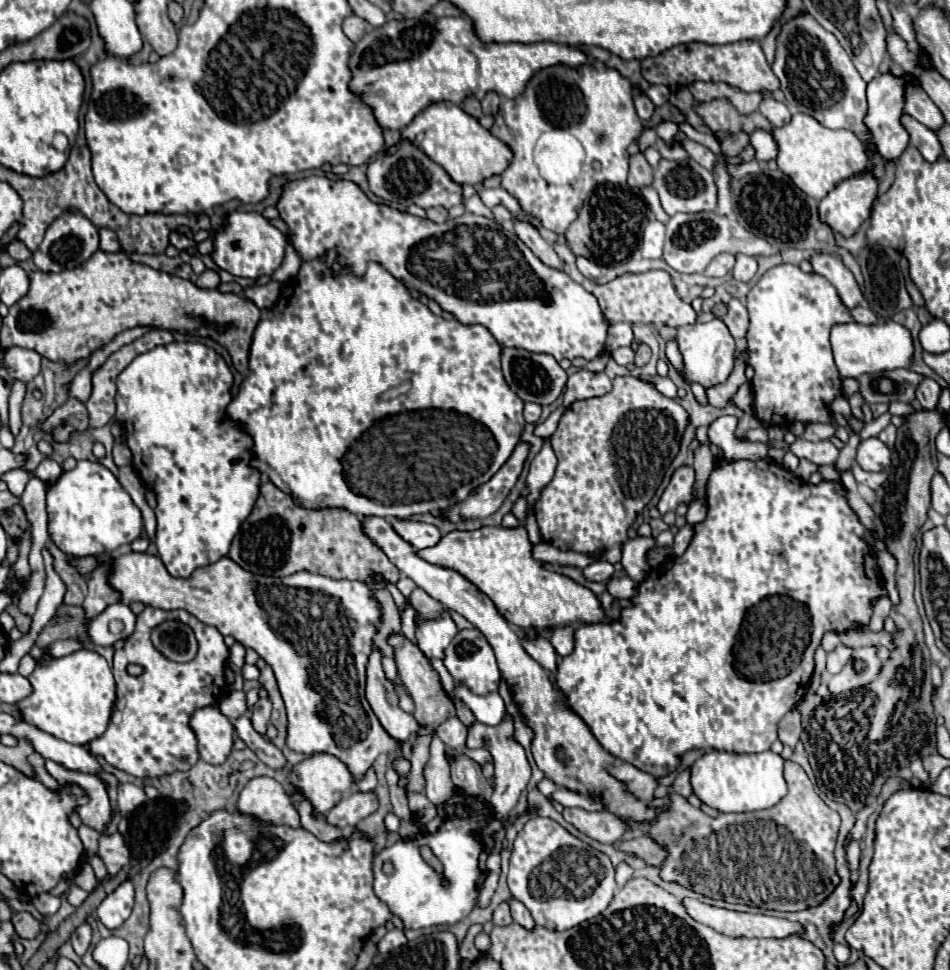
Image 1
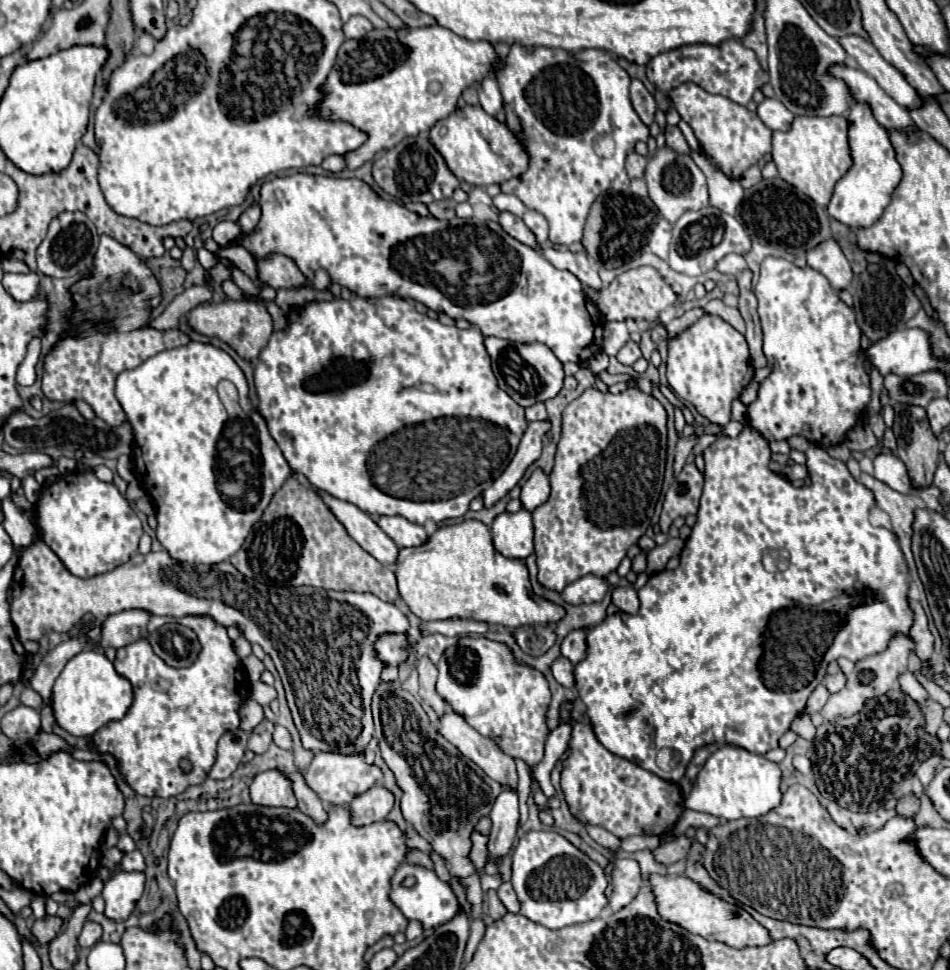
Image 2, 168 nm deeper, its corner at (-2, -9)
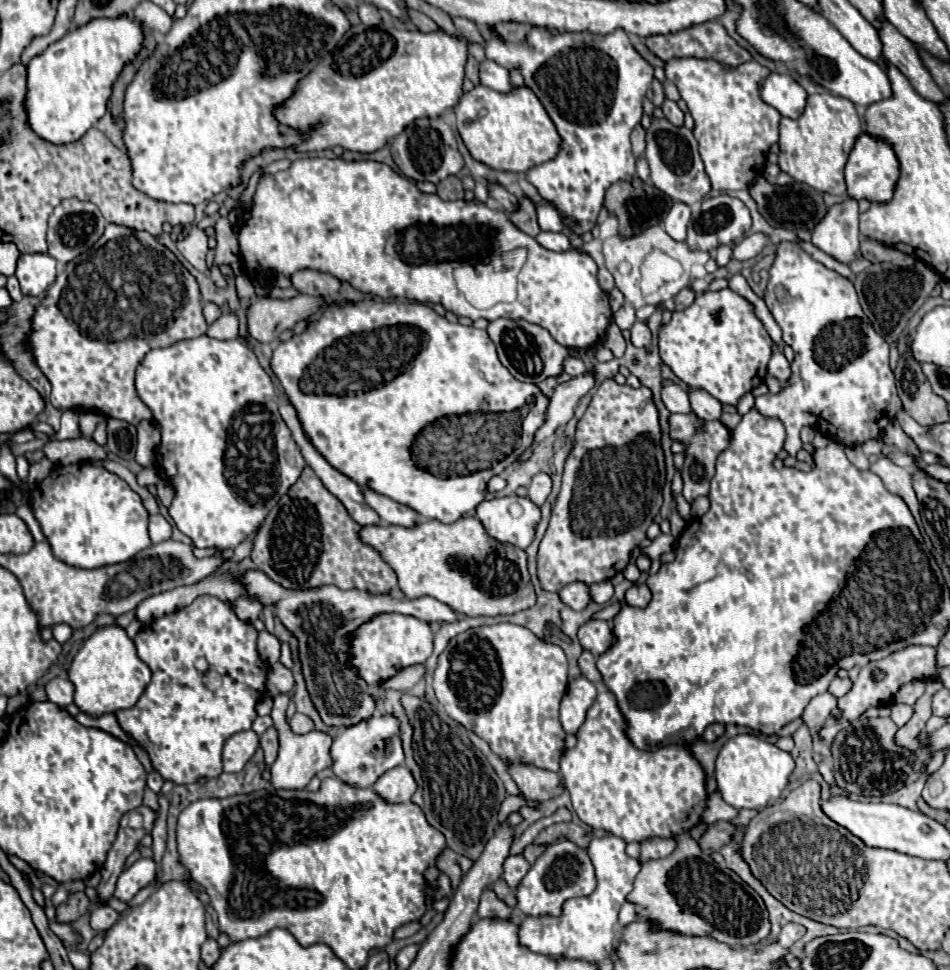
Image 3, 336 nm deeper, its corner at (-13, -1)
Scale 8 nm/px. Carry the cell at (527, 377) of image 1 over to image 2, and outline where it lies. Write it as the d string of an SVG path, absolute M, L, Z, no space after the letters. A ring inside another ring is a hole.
M485 338L487 352L491 354L493 372L499 380L499 386L523 408L529 408L537 402L555 398L563 388L563 366L555 354L545 344L509 344L501 338Z

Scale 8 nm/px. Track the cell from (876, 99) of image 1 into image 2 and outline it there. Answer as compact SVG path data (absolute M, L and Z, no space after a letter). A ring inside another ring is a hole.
M855 102L849 116L849 146L853 154L853 168L835 184L833 198L827 206L831 218L849 228L871 226L891 200L891 192L901 180L901 164L895 158L895 148L885 128L875 120L869 104Z

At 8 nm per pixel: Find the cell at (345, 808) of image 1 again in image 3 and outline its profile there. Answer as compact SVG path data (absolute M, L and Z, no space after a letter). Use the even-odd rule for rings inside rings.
M396 766L396 768L384 772L384 776L380 776L374 784L374 790L384 800L394 802L394 804L410 802L416 788L418 788L418 784L406 766Z

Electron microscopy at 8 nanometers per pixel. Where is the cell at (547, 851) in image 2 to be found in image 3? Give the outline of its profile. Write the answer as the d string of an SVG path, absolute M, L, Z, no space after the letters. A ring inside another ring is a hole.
M560 840L548 844L546 852L532 864L530 872L520 880L516 888L516 908L528 916L544 916L544 914L558 916L564 900L588 896L594 890L596 890L596 876L586 850L576 846L574 842Z

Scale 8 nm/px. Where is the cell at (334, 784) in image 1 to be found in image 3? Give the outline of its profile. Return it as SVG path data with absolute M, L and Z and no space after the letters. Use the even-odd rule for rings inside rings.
M394 714L370 716L354 726L348 726L332 744L332 770L346 784L358 788L370 788L386 770L396 768L404 762L404 750L400 740L400 720Z

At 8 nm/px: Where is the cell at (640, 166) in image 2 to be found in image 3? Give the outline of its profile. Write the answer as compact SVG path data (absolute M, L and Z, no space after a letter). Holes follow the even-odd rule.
M638 124L638 126L632 130L632 152L634 152L634 156L642 156L642 154L644 154L644 146L646 146L644 128Z

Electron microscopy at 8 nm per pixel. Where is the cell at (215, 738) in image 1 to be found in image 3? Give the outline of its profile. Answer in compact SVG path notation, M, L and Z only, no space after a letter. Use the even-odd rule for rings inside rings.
M254 730L238 732L224 744L224 772L240 772L258 748L258 734Z

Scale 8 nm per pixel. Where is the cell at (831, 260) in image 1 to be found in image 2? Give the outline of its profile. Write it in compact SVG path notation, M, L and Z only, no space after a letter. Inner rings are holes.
M827 240L821 244L821 248L807 252L807 264L813 270L821 272L829 280L835 292L847 290L851 286L851 280L853 280L851 266L835 240Z

